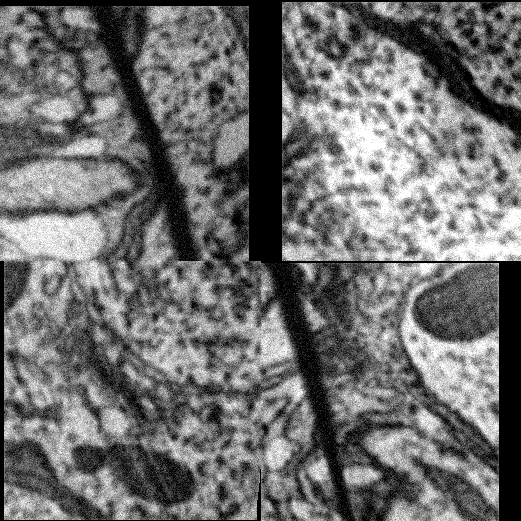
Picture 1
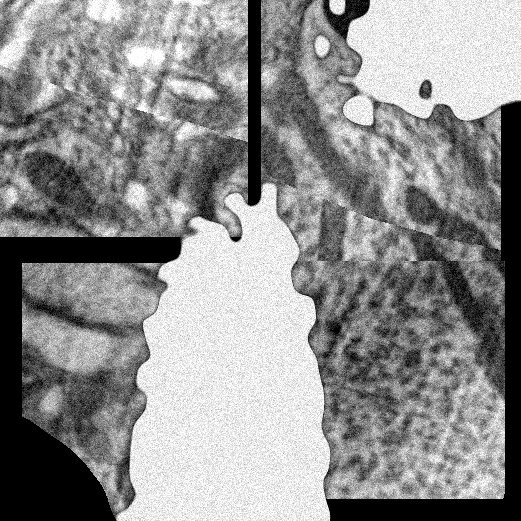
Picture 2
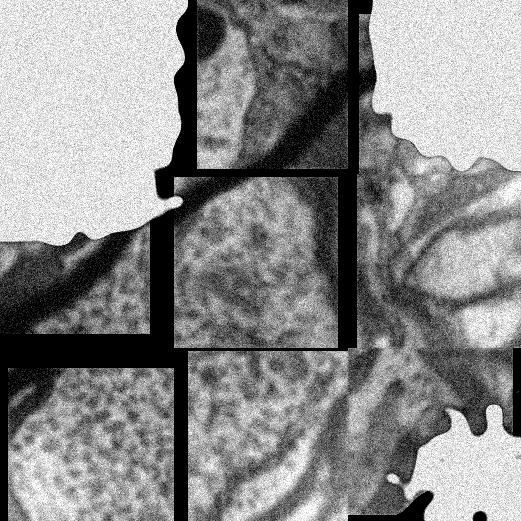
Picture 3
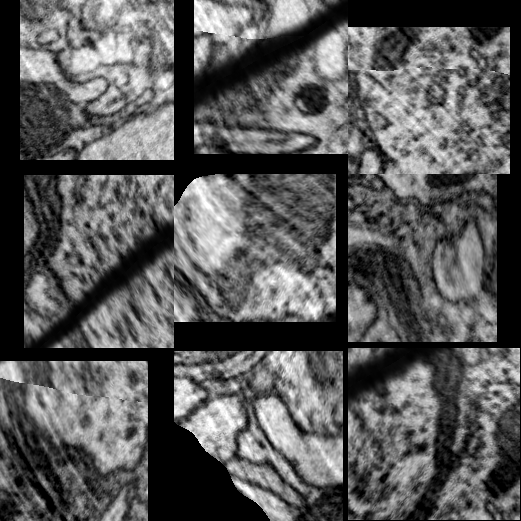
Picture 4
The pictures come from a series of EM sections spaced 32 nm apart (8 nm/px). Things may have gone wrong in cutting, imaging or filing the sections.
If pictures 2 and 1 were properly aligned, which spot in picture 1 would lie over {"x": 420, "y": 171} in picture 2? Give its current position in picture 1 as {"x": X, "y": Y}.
{"x": 78, "y": 427}

